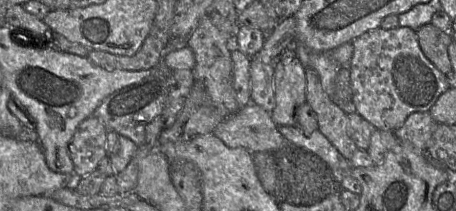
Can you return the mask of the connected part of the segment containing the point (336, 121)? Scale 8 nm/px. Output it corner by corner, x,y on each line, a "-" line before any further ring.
306,68
305,77
306,103
316,115
318,130
349,161
357,147
348,134
348,115
324,92
314,69

